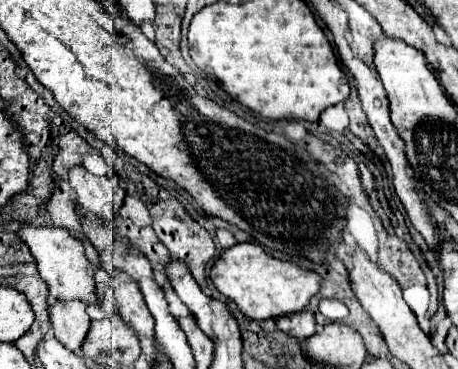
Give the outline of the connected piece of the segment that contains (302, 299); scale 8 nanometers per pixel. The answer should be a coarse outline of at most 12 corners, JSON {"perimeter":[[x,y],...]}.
{"perimeter":[[254,243],[224,249],[210,279],[256,321],[306,309],[320,275]]}

